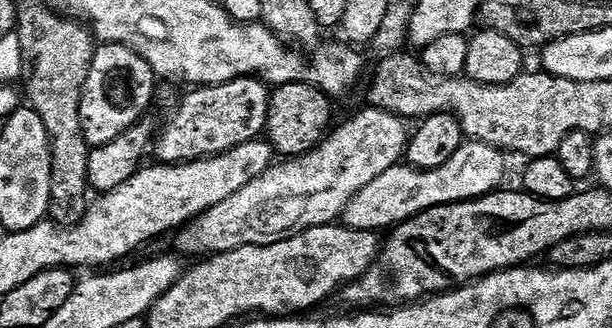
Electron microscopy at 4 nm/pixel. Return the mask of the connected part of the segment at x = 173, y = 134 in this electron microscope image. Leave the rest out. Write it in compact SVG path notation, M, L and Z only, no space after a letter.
M257 77L237 79L215 87L190 89L182 99L178 112L166 128L161 128L156 139L158 163L191 163L219 155L265 132L270 109L271 88Z

